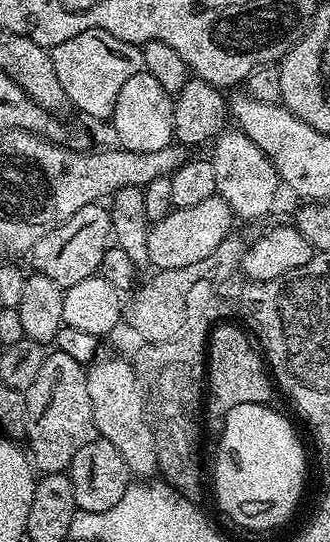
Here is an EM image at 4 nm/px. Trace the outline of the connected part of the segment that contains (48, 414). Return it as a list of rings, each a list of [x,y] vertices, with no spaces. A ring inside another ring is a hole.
[[[48,352],[45,363],[41,363],[41,372],[37,374],[37,379],[33,379],[33,387],[25,392],[29,407],[25,441],[29,446],[34,468],[40,474],[70,470],[73,455],[77,455],[77,451],[81,451],[85,443],[94,441],[97,437],[84,362],[73,359],[73,355]]]

